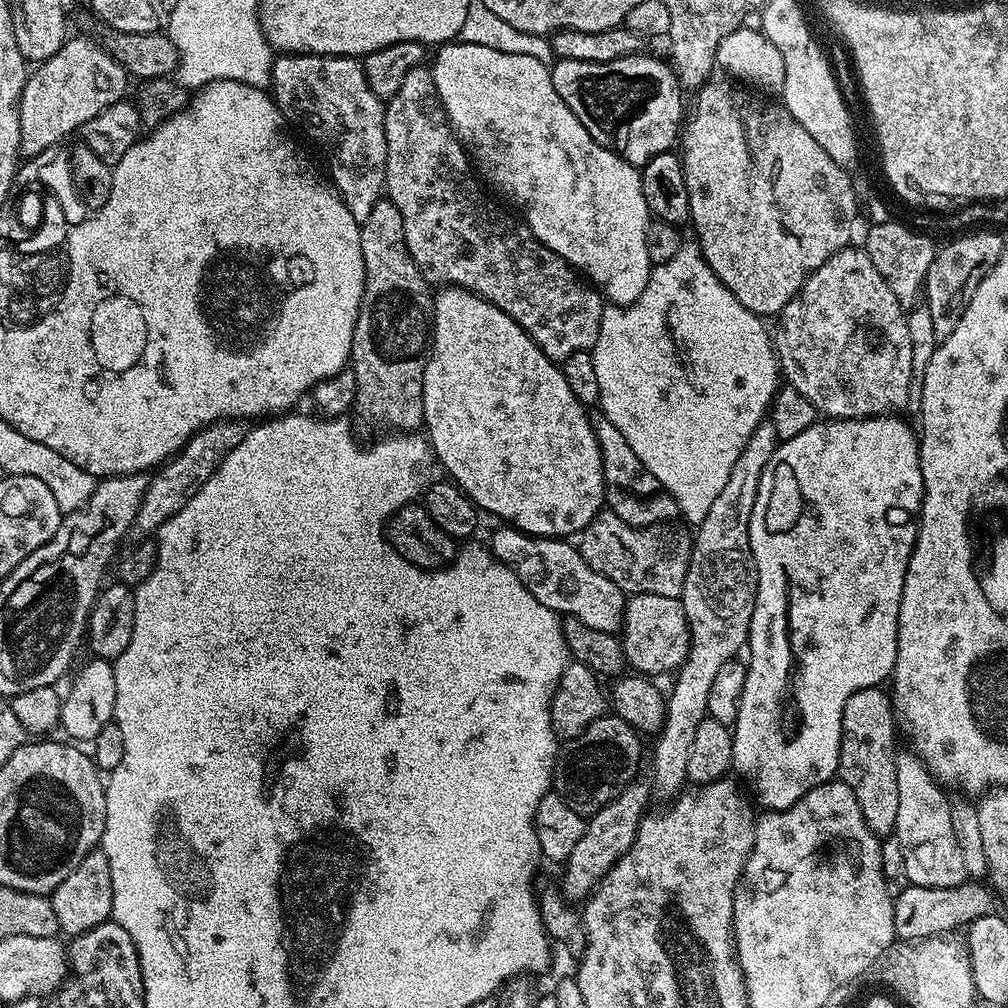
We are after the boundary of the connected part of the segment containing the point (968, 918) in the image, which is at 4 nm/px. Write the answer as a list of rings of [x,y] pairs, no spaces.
[[[965,882],[957,888],[927,888],[917,884],[909,884],[902,894],[894,898],[894,930],[900,940],[931,940],[952,934],[955,928],[963,929],[977,920],[979,916],[987,916],[993,911],[994,896],[987,887]]]

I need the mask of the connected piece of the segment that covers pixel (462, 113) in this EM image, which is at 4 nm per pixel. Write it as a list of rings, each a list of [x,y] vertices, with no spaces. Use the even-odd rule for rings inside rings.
[[[459,42],[439,45],[435,52],[436,61],[430,64],[430,71],[436,87],[436,96],[444,107],[444,114],[448,117],[448,125],[452,127],[452,132],[456,135],[457,140],[464,145],[469,157],[474,158],[479,175],[485,181],[488,179],[490,183],[497,184],[524,211],[523,223],[536,237],[536,241],[539,244],[545,244],[550,250],[554,250],[554,254],[558,254],[565,262],[571,264],[577,273],[587,277],[603,293],[609,305],[627,306],[644,295],[654,265],[650,254],[646,254],[646,230],[650,223],[650,213],[646,206],[646,198],[642,194],[642,182],[637,165],[628,164],[618,153],[602,147],[597,140],[592,139],[586,126],[582,126],[582,122],[578,122],[574,110],[570,110],[570,106],[566,106],[566,102],[562,102],[558,90],[554,90],[549,65],[538,62],[538,58],[530,58],[530,54],[502,54],[502,50],[490,50],[490,46],[474,46]]]

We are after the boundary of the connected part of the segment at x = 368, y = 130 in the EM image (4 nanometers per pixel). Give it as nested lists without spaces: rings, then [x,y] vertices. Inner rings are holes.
[[[309,52],[277,55],[272,61],[270,95],[285,121],[289,125],[297,124],[324,151],[328,159],[328,172],[332,175],[331,187],[339,192],[346,210],[356,219],[356,223],[364,224],[374,202],[381,200],[386,192],[386,104],[377,98],[374,90],[370,90],[363,63],[351,56],[311,56]]]

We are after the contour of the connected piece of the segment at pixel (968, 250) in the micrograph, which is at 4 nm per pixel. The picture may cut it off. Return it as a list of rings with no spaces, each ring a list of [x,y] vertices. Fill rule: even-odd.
[[[972,230],[967,234],[957,235],[949,239],[949,244],[945,248],[941,247],[934,262],[930,262],[922,296],[930,310],[930,319],[934,321],[937,341],[945,340],[954,330],[954,326],[958,326],[958,318],[962,318],[974,290],[978,290],[978,282],[986,278],[988,271],[1006,251],[1006,244],[999,234],[1001,233],[996,230]]]

